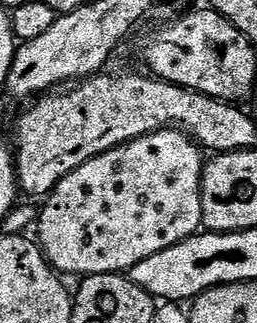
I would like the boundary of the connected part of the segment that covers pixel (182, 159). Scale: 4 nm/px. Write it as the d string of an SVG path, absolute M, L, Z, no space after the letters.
M178 128L158 130L113 148L93 160L85 160L81 168L69 172L46 195L47 202L37 214L37 241L47 255L48 262L60 275L123 274L141 260L146 260L181 240L200 233L203 226L201 192L205 154L191 135Z

